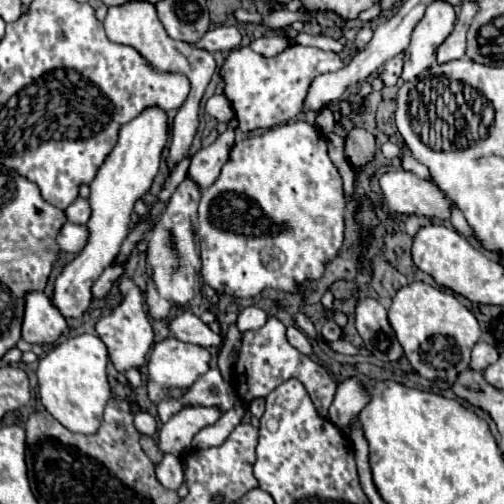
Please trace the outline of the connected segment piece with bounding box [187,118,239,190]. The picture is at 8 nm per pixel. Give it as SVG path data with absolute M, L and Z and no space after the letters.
M233 118L227 124L227 130L219 134L219 138L211 146L201 148L197 154L193 154L187 174L197 182L201 190L209 188L217 180L217 176L221 174L221 168L229 160L229 148L233 148L235 144L237 124L239 124L237 118Z

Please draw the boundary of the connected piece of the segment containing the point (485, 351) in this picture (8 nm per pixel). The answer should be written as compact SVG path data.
M479 340L471 352L471 370L485 370L489 364L493 364L499 358L499 352L489 346L487 342Z

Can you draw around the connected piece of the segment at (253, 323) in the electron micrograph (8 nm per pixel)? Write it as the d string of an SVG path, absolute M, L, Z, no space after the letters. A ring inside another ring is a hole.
M247 306L239 312L239 320L237 320L237 328L241 332L247 332L247 330L257 330L265 324L267 320L267 312L263 312L261 308L257 306Z

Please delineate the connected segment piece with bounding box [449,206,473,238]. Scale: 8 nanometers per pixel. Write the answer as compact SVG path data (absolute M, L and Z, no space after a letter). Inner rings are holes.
M451 206L449 222L451 222L451 226L453 226L461 236L465 236L465 238L473 238L473 232L471 232L471 228L469 228L467 220L465 220L465 218L463 218L463 214L461 214L457 208L453 208L453 206Z

